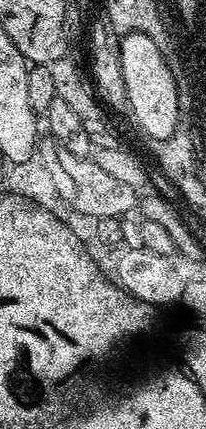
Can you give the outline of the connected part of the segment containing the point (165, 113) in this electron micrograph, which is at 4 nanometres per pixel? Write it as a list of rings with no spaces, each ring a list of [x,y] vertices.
[[[128,33],[119,38],[122,79],[126,79],[126,97],[129,99],[132,121],[155,140],[167,140],[178,124],[178,87],[158,46],[146,34]]]

